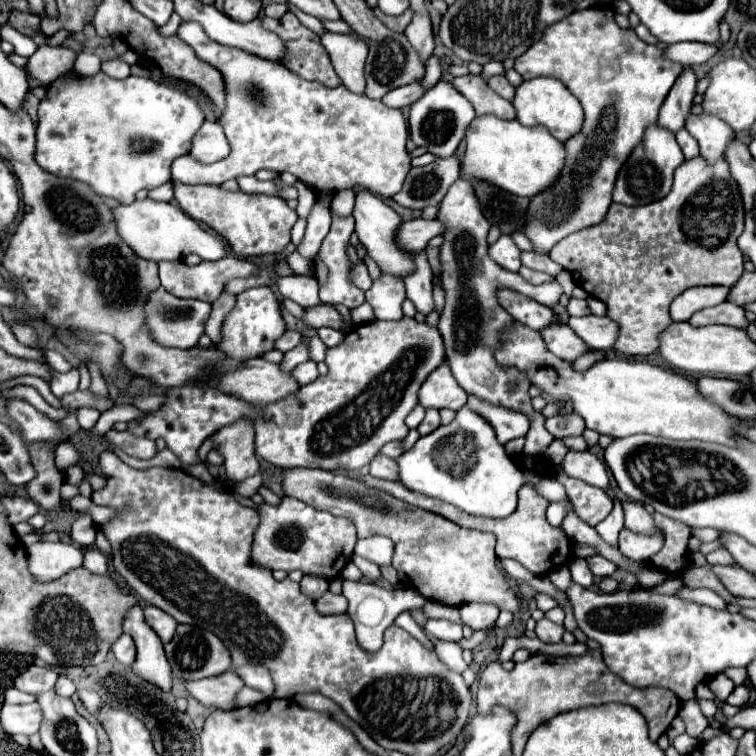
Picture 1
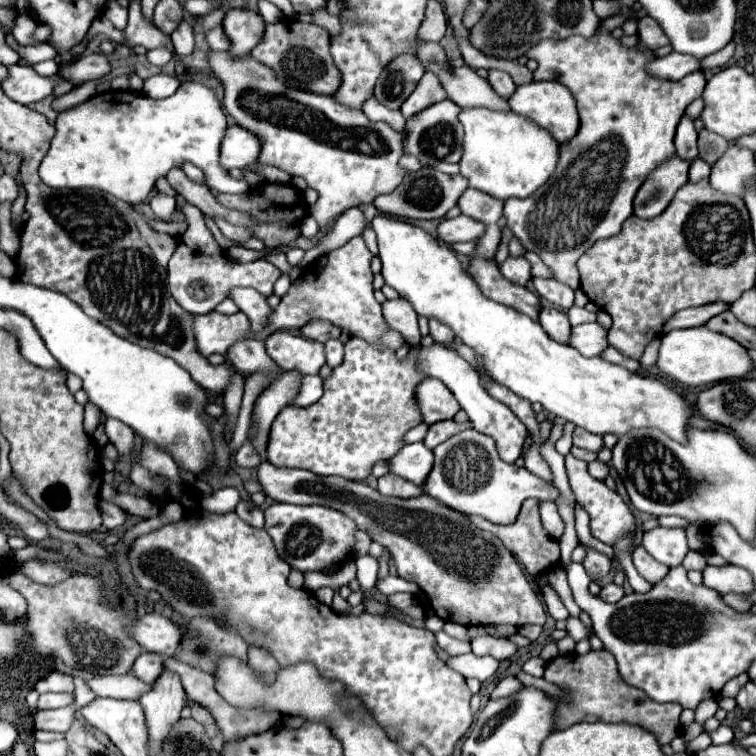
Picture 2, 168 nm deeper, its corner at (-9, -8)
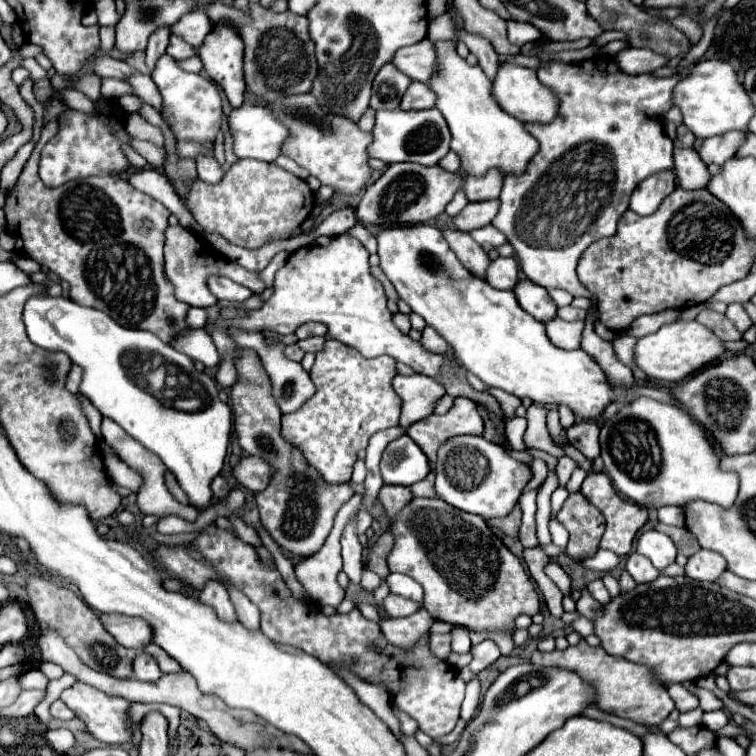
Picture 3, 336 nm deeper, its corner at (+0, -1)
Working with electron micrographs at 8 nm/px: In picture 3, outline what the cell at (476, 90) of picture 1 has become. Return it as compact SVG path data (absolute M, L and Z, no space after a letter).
M424 39L420 43L416 43L416 45L398 49L392 63L398 69L402 69L402 73L406 73L410 79L428 83L436 75L438 55L436 55L434 45L428 39Z

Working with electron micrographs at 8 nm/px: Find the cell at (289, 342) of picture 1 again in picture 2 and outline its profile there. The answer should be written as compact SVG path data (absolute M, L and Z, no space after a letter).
M275 332L265 342L267 354L283 368L283 370L299 370L303 374L317 374L325 364L323 344L307 340L303 336L295 336L291 332Z

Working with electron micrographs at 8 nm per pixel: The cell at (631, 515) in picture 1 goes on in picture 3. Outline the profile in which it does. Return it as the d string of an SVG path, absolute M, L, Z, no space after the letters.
M644 531L638 541L636 541L636 551L646 555L654 567L658 567L660 571L664 567L668 567L670 563L674 563L676 559L676 545L672 543L672 539L662 533L662 531Z

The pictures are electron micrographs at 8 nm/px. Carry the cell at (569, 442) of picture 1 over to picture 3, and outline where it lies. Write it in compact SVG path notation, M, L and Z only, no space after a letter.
M556 409L548 411L548 431L550 431L550 435L552 435L554 441L558 441L560 445L568 445L568 439L562 437L564 431L562 431L562 425L558 423L558 411Z

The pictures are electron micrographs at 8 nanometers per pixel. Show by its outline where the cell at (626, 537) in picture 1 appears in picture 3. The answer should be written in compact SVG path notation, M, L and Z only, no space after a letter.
M636 551L628 555L626 571L634 577L636 583L650 583L650 581L654 581L660 575L660 571L650 563L650 559L648 557L642 557Z

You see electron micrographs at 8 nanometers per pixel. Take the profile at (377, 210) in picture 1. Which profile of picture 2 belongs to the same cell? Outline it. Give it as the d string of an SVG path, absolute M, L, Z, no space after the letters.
M379 214L371 228L379 242L385 284L395 288L419 316L435 318L449 326L463 344L475 350L495 382L529 402L539 402L549 414L599 436L621 436L631 428L653 426L673 440L685 440L693 408L681 394L651 376L627 372L627 368L619 368L601 356L585 358L575 348L555 342L539 322L519 314L515 308L489 300L463 270L455 250L419 226Z

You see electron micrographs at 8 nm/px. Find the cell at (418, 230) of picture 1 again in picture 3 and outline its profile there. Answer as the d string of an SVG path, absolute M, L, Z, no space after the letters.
M498 199L494 201L482 201L482 203L468 203L462 213L452 217L452 225L458 231L472 231L478 227L490 225L494 215L498 213Z

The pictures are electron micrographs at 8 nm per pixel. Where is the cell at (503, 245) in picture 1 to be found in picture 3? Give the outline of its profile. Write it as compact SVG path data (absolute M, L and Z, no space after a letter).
M498 257L486 271L486 281L494 289L514 289L518 283L518 263L512 257Z

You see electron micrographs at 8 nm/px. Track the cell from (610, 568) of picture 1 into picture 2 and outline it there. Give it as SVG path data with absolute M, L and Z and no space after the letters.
M585 546L585 550L587 550L587 554L585 554L585 558L583 558L581 564L583 564L583 568L587 570L589 578L591 578L591 580L603 578L603 576L611 570L611 560L609 560L605 554L597 552L595 548Z

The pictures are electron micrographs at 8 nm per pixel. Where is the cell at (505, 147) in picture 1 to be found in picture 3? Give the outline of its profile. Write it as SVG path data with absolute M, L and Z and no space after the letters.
M436 41L434 47L438 53L438 75L428 85L438 95L436 107L442 111L452 133L450 149L460 157L466 175L482 177L490 169L498 169L504 177L522 175L534 153L538 153L538 141L526 131L524 121L518 121L496 103L492 81L486 79L478 65L470 67L456 53L454 43Z

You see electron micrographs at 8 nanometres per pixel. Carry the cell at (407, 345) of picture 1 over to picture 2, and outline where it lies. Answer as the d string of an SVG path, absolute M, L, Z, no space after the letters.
M351 338L345 344L345 360L341 366L333 368L333 374L323 380L323 396L319 402L307 408L287 406L279 412L271 426L269 444L267 444L267 460L275 466L285 468L303 468L311 470L319 476L341 476L345 480L365 480L379 460L389 460L403 446L403 436L413 426L421 424L419 408L415 404L415 386L423 380L419 372L415 372L415 360L407 354L403 362L395 358L395 352L379 352L371 348L365 340Z

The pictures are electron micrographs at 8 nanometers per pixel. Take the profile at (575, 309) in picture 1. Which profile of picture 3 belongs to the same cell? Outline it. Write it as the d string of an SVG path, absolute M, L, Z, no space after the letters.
M566 305L566 307L560 307L558 309L558 317L564 319L564 321L576 321L576 319L584 319L586 317L586 309L578 309L578 307L572 307L572 305Z

